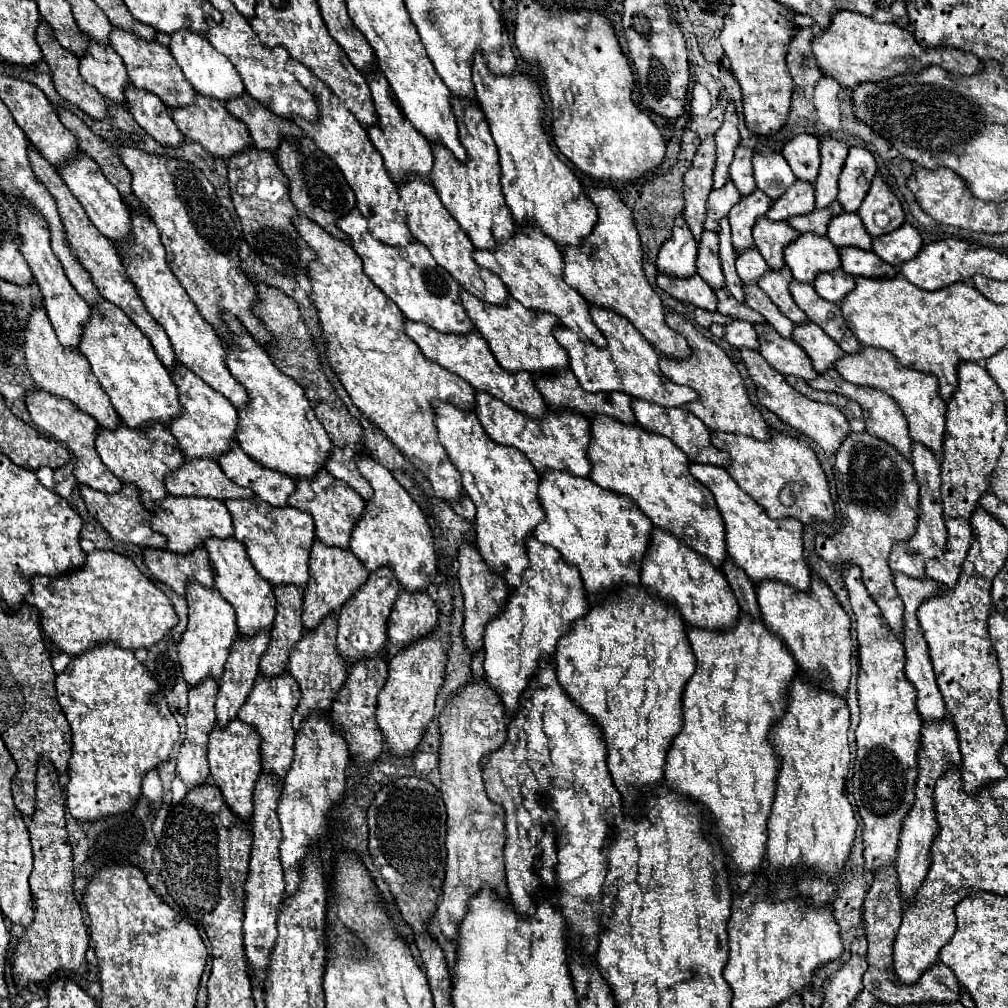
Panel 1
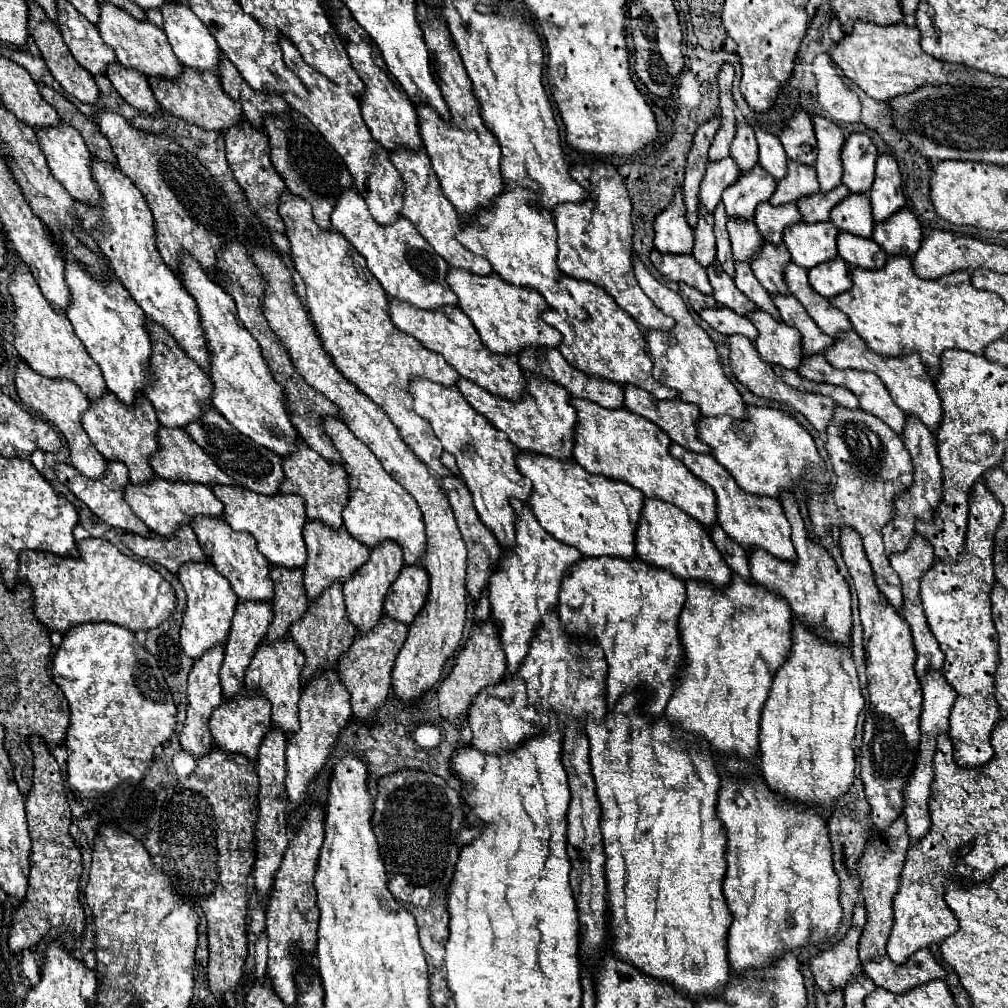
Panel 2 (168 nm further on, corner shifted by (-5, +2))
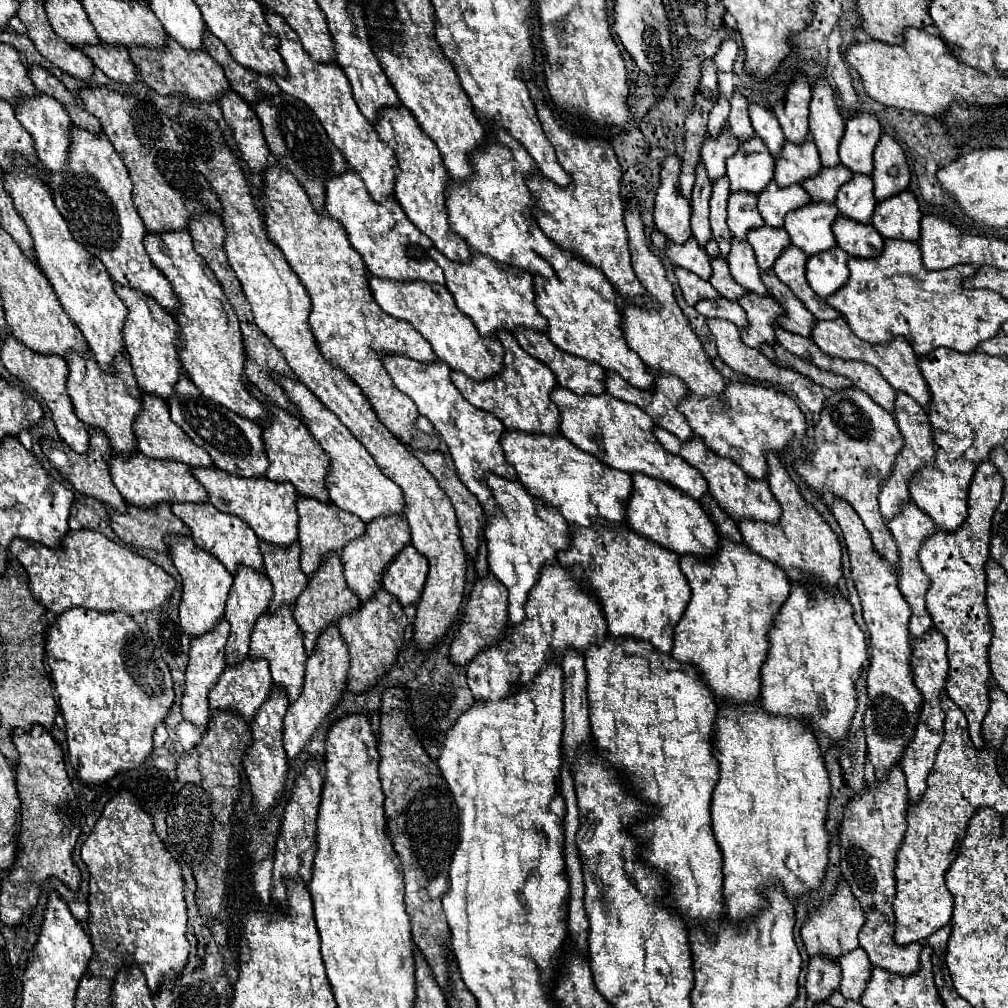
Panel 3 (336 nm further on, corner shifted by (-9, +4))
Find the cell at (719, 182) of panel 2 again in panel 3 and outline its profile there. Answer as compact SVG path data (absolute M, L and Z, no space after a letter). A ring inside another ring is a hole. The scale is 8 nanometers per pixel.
M729 126L723 128L719 138L707 136L707 140L701 148L701 162L703 162L711 182L725 176L725 160L737 152L737 146L739 146L739 140L733 134L729 134Z

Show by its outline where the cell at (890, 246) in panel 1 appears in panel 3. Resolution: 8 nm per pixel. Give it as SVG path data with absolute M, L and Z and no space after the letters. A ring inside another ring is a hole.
M905 190L885 202L879 202L871 224L883 238L919 242L919 222L923 214L915 196Z

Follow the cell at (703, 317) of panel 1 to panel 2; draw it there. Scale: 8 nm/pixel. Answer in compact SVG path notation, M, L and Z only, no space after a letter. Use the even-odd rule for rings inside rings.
M679 284L679 290L689 298L689 304L691 304L691 308L695 310L695 312L699 312L701 308L705 308L705 306L709 306L709 308L717 308L719 304L713 300L713 296L711 294L703 294L703 292L697 292L693 286L687 286L687 284Z

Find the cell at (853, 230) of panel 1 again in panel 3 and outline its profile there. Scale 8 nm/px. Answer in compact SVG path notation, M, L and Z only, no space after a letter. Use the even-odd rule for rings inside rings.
M857 174L855 178L851 178L851 182L841 186L841 190L837 192L835 204L841 216L861 224L871 224L873 210L877 206L877 200L873 196L871 176Z

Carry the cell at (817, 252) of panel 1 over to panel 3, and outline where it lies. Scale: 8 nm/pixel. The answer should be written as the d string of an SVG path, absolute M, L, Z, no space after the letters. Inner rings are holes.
M815 204L801 210L793 210L785 216L785 230L791 236L791 242L799 246L807 256L821 254L825 250L831 250L837 240L833 234L833 222L837 218L837 206L835 204Z

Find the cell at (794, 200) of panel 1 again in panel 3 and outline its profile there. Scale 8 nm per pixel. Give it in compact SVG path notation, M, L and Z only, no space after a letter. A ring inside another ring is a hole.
M811 134L807 138L807 142L801 146L785 142L779 158L775 160L777 186L787 188L793 184L801 184L807 178L817 176L819 172L821 172L821 162L819 162L819 154L817 154Z

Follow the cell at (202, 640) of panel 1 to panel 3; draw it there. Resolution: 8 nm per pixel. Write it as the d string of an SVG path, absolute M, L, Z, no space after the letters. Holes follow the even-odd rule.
M171 536L169 548L171 548L171 560L183 580L183 598L179 606L181 628L185 630L185 634L191 634L191 638L199 638L199 634L207 634L223 620L225 602L233 586L233 576L215 556L201 550L191 538Z

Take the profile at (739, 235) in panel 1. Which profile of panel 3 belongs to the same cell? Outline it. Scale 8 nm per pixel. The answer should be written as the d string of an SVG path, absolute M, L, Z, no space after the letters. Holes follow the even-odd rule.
M751 138L739 142L735 156L727 162L727 178L731 182L731 192L761 194L765 186L773 180L775 158L769 154L761 138Z

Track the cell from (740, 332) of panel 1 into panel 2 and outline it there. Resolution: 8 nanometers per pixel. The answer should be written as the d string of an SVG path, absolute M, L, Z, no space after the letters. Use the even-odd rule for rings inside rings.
M703 308L699 316L719 334L731 336L731 334L743 334L749 340L757 338L757 328L749 322L747 316L739 316L729 308Z

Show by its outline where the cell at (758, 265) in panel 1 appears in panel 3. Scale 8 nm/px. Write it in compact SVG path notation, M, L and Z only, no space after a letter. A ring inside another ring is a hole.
M731 194L727 206L727 224L737 240L745 240L749 230L761 228L765 222L757 210L755 194Z

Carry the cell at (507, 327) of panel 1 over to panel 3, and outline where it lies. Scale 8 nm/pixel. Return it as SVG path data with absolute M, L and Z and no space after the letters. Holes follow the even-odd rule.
M429 250L429 256L443 268L445 286L453 294L457 308L473 320L475 328L483 336L495 336L499 330L511 332L515 328L547 332L547 318L543 318L535 308L535 286L529 272L495 262L477 252L473 252L473 260L469 264L453 262L439 250Z

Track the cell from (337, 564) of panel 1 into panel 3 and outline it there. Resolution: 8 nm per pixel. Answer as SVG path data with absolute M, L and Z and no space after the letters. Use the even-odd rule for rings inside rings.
M297 496L297 512L299 512L299 544L301 544L301 570L305 576L313 576L317 568L323 564L325 556L331 552L341 552L349 540L355 540L365 534L365 524L349 514L339 510L335 504L323 504L313 498Z

